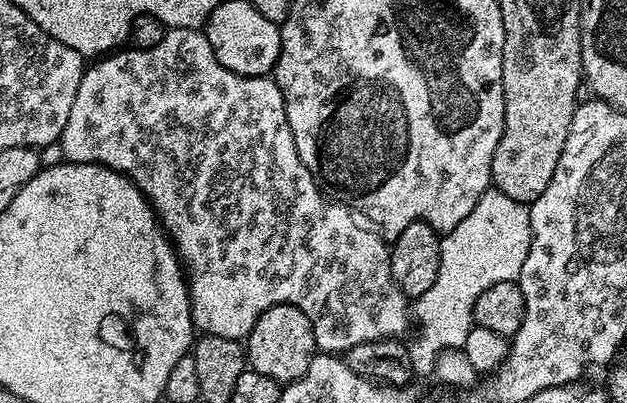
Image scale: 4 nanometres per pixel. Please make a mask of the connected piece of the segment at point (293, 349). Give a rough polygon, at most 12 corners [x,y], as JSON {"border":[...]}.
{"border":[[274,306],[245,339],[245,362],[295,382],[317,347],[309,316]]}

